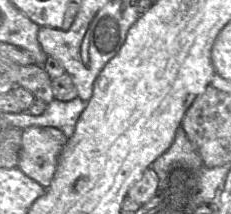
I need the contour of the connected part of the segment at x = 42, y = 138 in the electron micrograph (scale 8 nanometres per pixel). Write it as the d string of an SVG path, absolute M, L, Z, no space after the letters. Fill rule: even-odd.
M28 127L22 131L17 168L47 189L56 172L62 149L63 146L44 128Z

